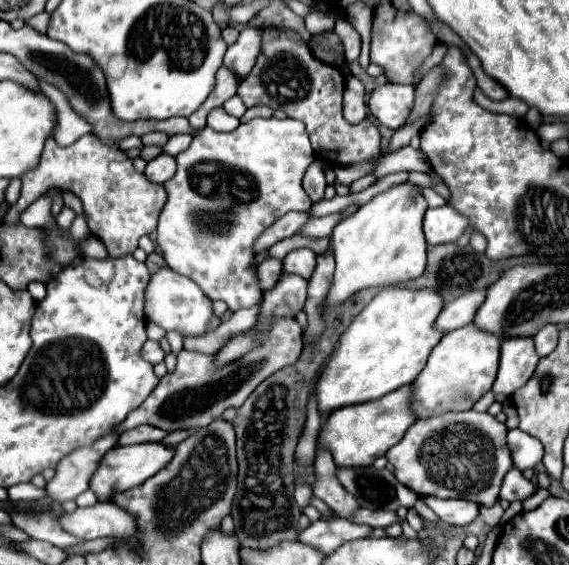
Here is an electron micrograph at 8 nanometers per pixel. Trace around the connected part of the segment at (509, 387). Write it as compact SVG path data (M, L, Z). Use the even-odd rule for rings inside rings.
M510 338L502 342L500 348L500 368L498 378L492 386L492 392L500 392L506 396L512 396L520 386L524 386L540 356L534 348L532 338Z

